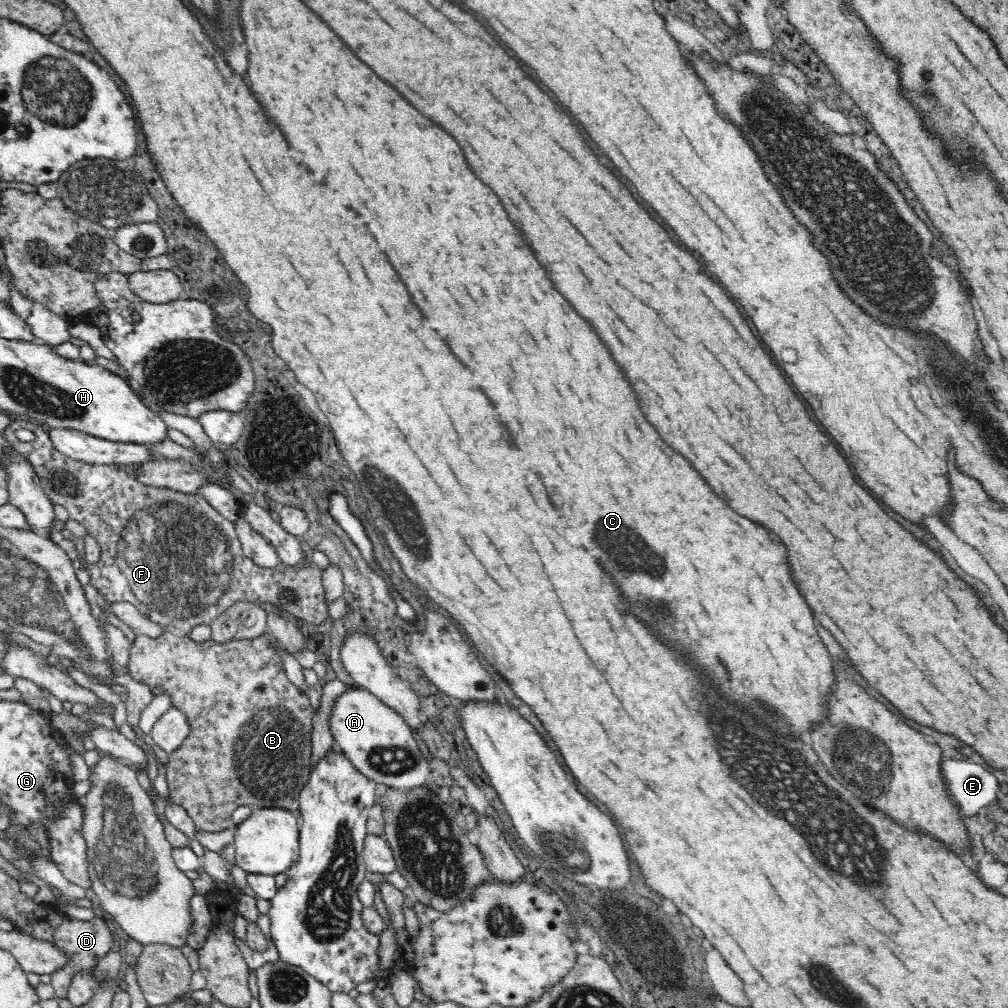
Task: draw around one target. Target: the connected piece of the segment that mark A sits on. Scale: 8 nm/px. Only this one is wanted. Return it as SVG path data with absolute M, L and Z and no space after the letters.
M348 686L334 702L330 731L336 748L350 763L380 788L413 789L430 780L428 760L422 754L410 726L396 710L364 688Z

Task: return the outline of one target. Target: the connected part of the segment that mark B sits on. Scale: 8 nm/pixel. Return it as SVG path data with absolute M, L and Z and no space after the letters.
M173 631L163 632L158 638L136 634L134 642L131 643L128 664L130 676L150 687L160 686L163 694L167 694L171 699L171 706L186 714L188 725L192 729L190 736L182 742L182 746L168 755L166 779L171 802L184 807L198 829L206 832L222 832L222 830L232 827L234 825L231 817L232 812L240 805L250 805L254 808L284 808L291 811L299 808L298 796L300 796L304 784L308 782L313 766L313 754L311 753L313 710L308 695L289 681L282 662L282 655L278 653L278 645L274 643L274 640L275 638L267 631L251 639L243 638L227 643L218 643L211 638L198 643L192 640L189 635Z

